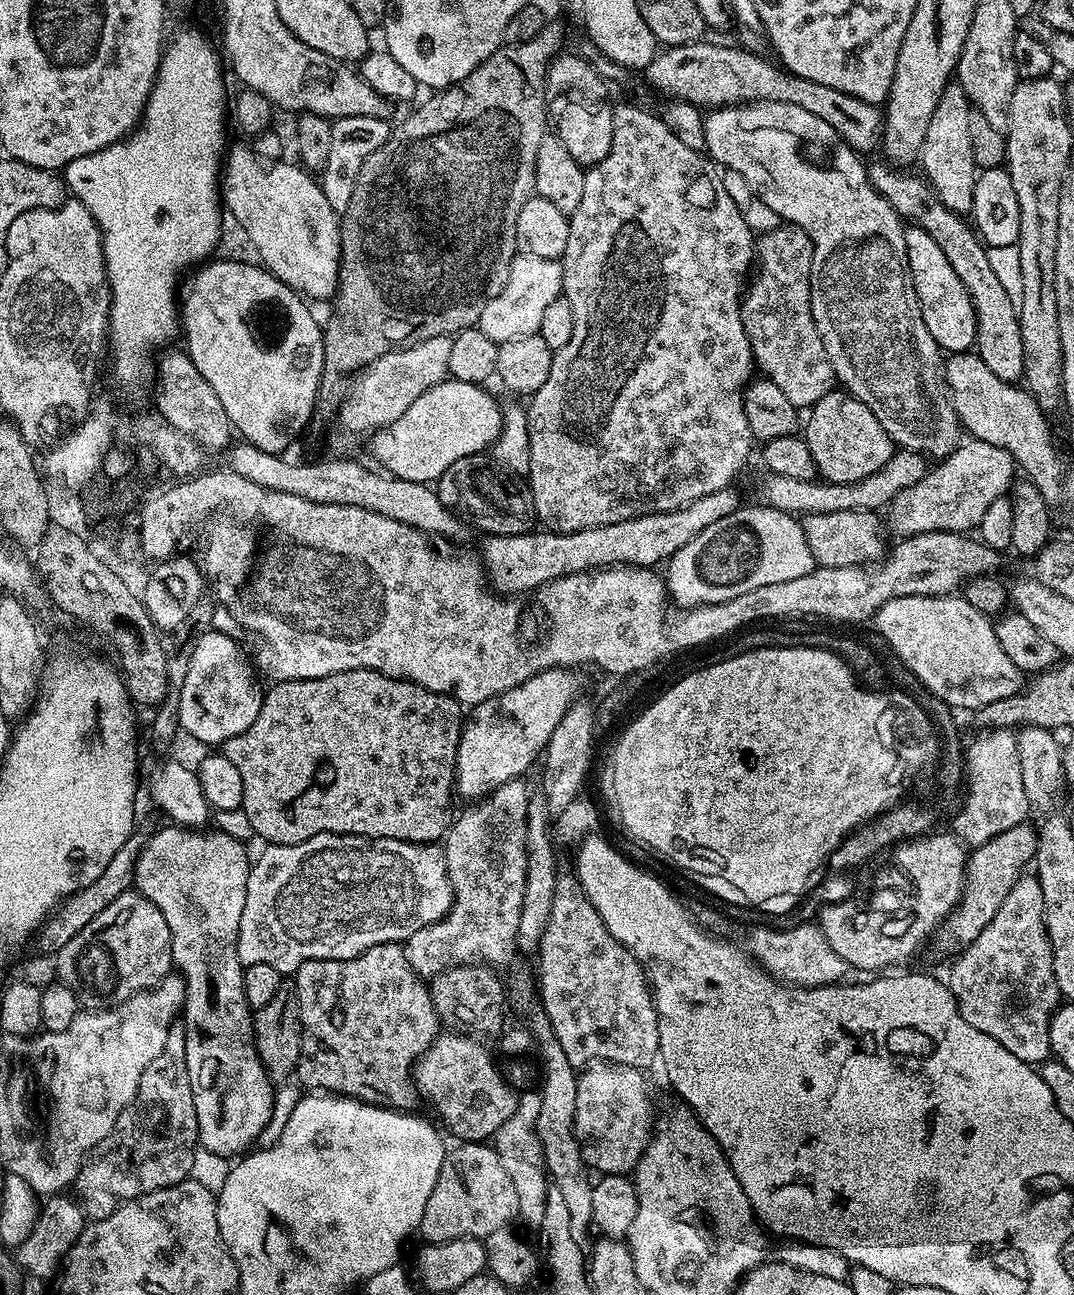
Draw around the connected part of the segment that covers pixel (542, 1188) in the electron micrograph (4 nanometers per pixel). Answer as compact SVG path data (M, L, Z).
M528 1090L519 1095L514 1114L499 1127L492 1139L492 1147L502 1159L502 1166L510 1174L510 1180L517 1191L519 1202L519 1219L532 1226L537 1225L543 1217L546 1194L550 1187L550 1178L545 1166L544 1151L537 1136L537 1120L542 1108L539 1091Z

